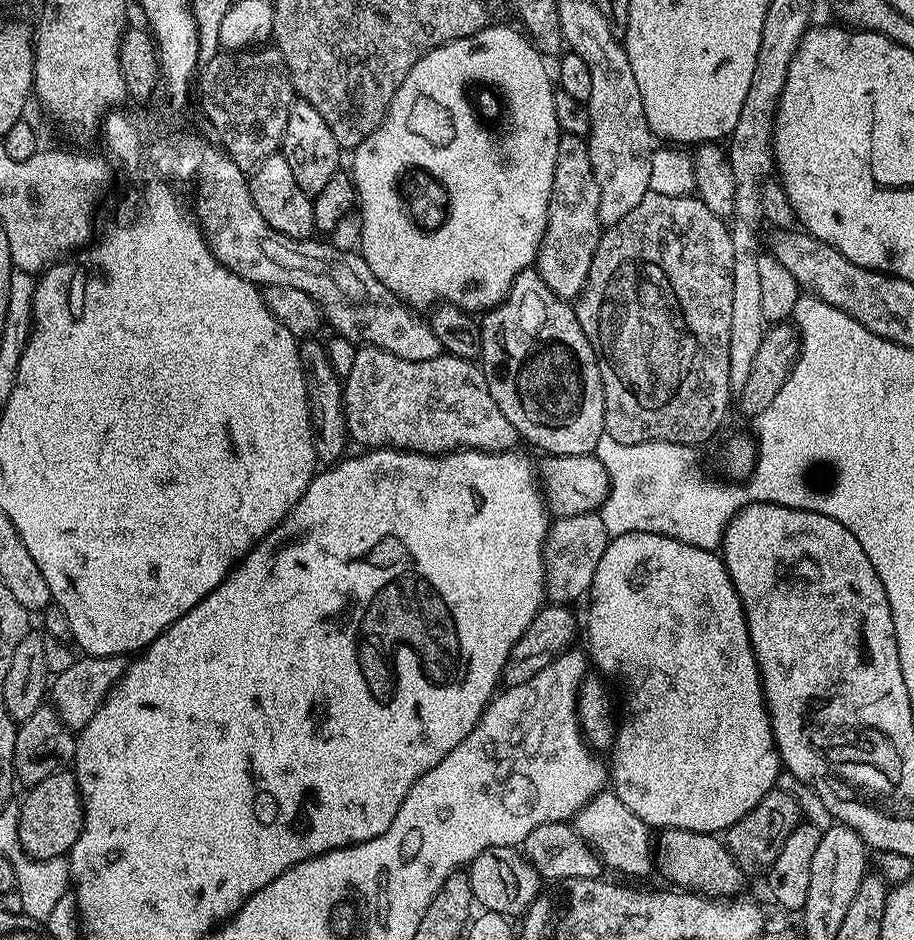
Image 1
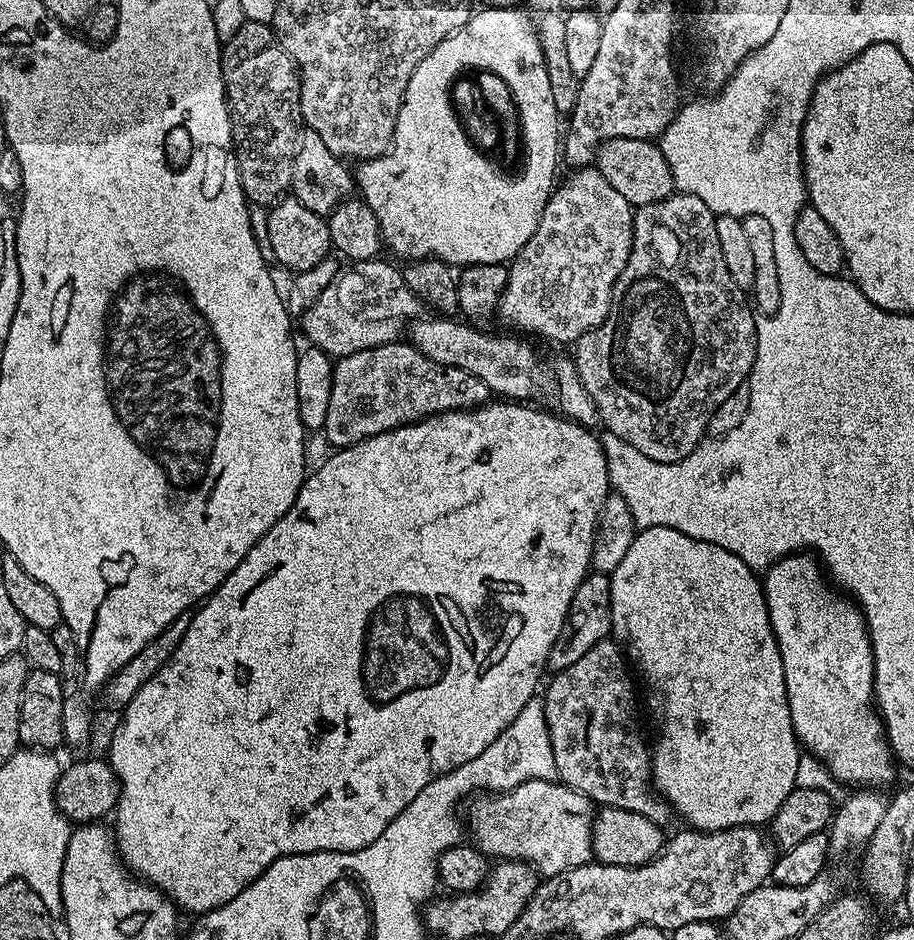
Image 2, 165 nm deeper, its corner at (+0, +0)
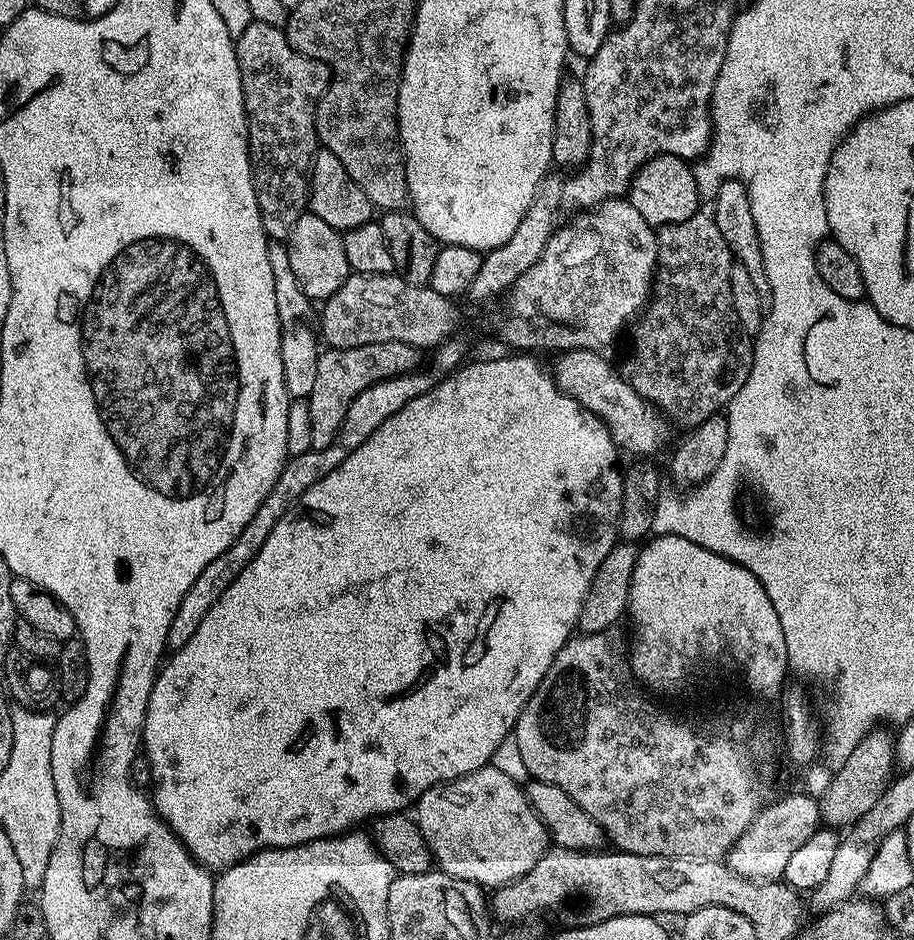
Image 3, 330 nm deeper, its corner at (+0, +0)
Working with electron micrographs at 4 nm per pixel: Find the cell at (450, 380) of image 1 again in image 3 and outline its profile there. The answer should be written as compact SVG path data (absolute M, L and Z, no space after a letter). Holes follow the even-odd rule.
M378 342L353 348L328 348L321 351L318 358L318 371L314 381L314 390L310 390L306 401L308 407L308 440L313 449L325 448L334 442L340 433L346 410L371 384L388 380L391 376L400 376L403 372L414 372L421 367L421 349L406 342Z

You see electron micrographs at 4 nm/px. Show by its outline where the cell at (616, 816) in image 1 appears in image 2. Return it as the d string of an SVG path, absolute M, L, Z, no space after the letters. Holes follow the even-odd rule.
M551 780L522 782L508 792L481 795L468 806L472 815L471 839L489 858L523 860L544 878L557 876L593 859L594 805L587 796L565 784Z

